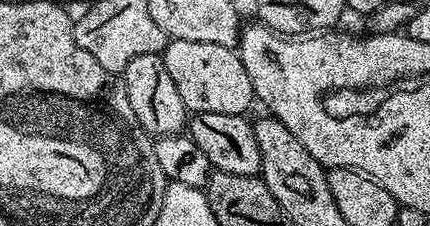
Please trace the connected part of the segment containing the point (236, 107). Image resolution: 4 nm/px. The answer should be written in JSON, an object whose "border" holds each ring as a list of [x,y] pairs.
{"border":[[[170,39],[165,51],[161,52],[161,56],[180,93],[180,101],[184,101],[187,112],[245,116],[250,102],[252,104],[255,102],[256,96],[252,89],[252,81],[235,48],[208,45],[204,41]]]}

